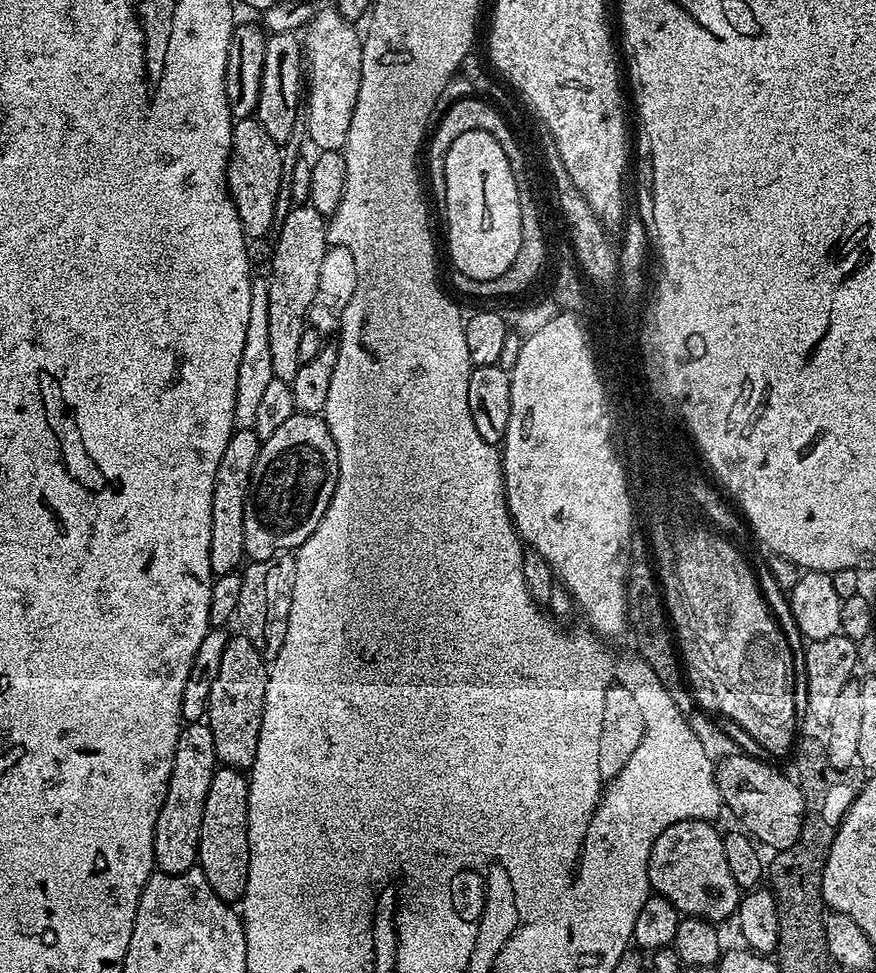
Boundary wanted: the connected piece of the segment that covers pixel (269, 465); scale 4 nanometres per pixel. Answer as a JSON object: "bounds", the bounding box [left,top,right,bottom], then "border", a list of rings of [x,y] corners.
{"bounds":[246,412,338,561],"border":[[[297,412],[260,445],[246,506],[246,550],[249,561],[295,550],[314,534],[338,482],[338,446],[319,415]]]}

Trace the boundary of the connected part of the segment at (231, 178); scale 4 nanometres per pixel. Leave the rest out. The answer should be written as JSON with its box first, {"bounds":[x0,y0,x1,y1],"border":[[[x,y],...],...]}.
{"bounds":[228,118,286,237],"border":[[[249,118],[233,123],[232,154],[228,158],[228,190],[249,237],[268,236],[277,223],[276,203],[280,200],[280,184],[282,188],[286,180],[286,164],[284,166],[284,156],[280,152],[283,152],[281,145],[276,144],[270,134],[266,134],[259,120]]]}

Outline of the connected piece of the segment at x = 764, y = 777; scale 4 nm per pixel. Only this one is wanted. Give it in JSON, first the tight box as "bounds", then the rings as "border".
{"bounds":[714,754,806,853],"border":[[[737,754],[728,756],[724,764],[717,763],[714,771],[716,774],[716,786],[720,791],[721,801],[732,807],[732,812],[740,816],[745,829],[761,845],[772,848],[773,853],[784,852],[802,834],[802,826],[806,809],[804,809],[804,792],[801,785],[795,779],[791,780],[784,772],[779,772],[772,763],[755,755]]]}

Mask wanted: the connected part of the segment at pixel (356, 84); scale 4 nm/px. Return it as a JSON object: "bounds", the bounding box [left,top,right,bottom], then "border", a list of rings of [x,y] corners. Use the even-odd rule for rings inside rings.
{"bounds":[302,7,362,152],"border":[[[321,7],[316,17],[302,29],[302,48],[306,53],[306,116],[308,136],[320,152],[343,149],[350,134],[358,90],[362,86],[361,33],[355,32],[353,21],[344,20],[335,7]]]}

